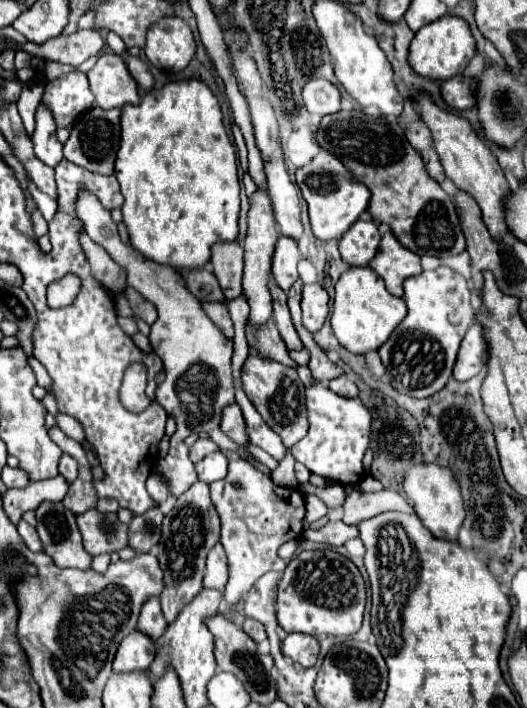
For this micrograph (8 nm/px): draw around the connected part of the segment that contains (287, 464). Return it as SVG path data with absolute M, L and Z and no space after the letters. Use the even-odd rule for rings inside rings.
M286 451L284 459L278 461L278 467L270 473L272 481L276 485L282 485L282 487L296 487L298 481L296 481L296 475L294 475L294 463L296 463L296 459L290 455L290 451Z

